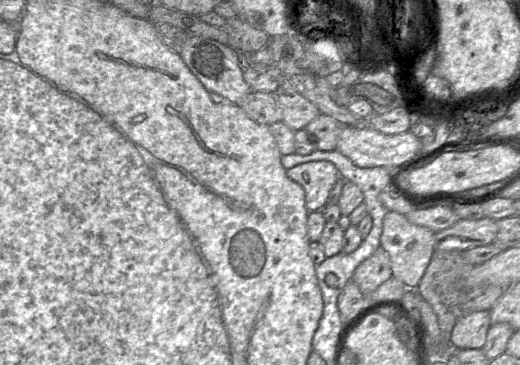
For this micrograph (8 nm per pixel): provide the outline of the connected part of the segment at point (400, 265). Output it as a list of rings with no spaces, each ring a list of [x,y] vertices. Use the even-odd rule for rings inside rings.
[[[388,211],[383,219],[380,246],[389,254],[393,277],[409,289],[417,289],[435,252],[435,233],[426,227],[412,224],[403,214]]]

